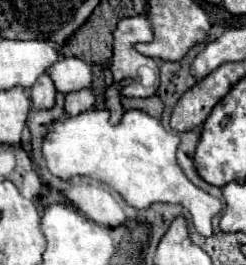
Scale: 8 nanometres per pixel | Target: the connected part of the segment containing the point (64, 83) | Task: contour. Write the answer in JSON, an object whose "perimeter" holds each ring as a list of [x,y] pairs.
{"perimeter":[[[63,57],[51,65],[49,75],[61,93],[79,91],[91,85],[91,65],[77,57]]]}

